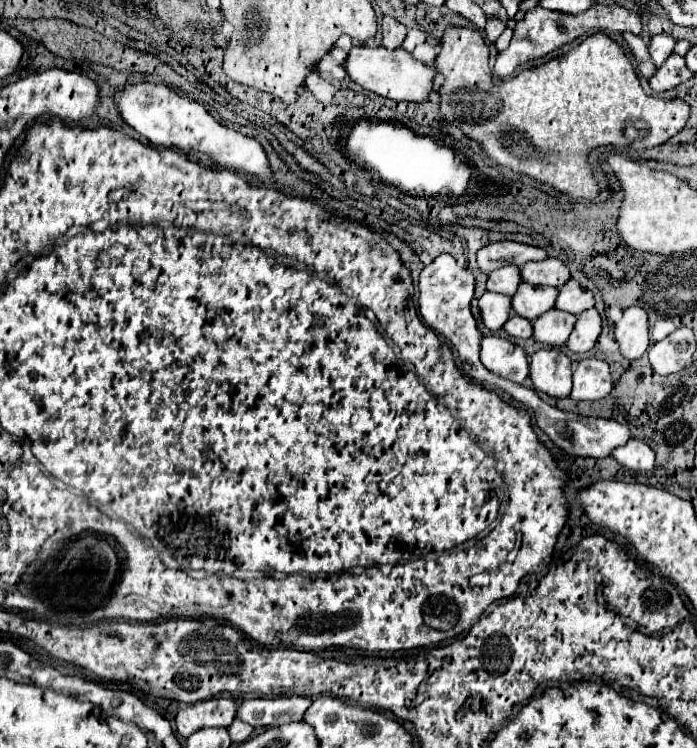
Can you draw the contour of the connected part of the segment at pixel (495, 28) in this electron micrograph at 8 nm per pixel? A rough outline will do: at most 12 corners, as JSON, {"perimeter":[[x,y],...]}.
{"perimeter":[[488,18],[486,36],[496,42],[504,32],[506,24],[502,20]]}

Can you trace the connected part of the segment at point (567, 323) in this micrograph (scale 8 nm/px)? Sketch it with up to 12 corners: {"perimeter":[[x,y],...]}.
{"perimeter":[[552,308],[534,322],[534,340],[558,348],[568,340],[574,314]]}

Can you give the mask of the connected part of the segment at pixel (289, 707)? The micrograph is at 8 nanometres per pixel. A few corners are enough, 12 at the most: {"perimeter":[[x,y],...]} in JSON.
{"perimeter":[[306,696],[256,698],[236,718],[254,728],[302,720]]}

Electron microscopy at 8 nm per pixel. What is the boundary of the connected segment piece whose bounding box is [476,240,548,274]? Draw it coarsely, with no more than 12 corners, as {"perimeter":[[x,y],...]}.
{"perimeter":[[502,240],[480,248],[478,268],[490,274],[504,264],[544,260],[538,246]]}

